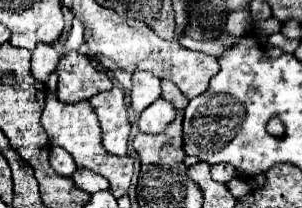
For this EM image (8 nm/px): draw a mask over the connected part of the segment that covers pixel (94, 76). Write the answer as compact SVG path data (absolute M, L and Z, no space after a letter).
M70 50L58 62L58 100L80 102L88 100L98 92L110 90L114 84L108 74L96 68L88 56L78 50Z

